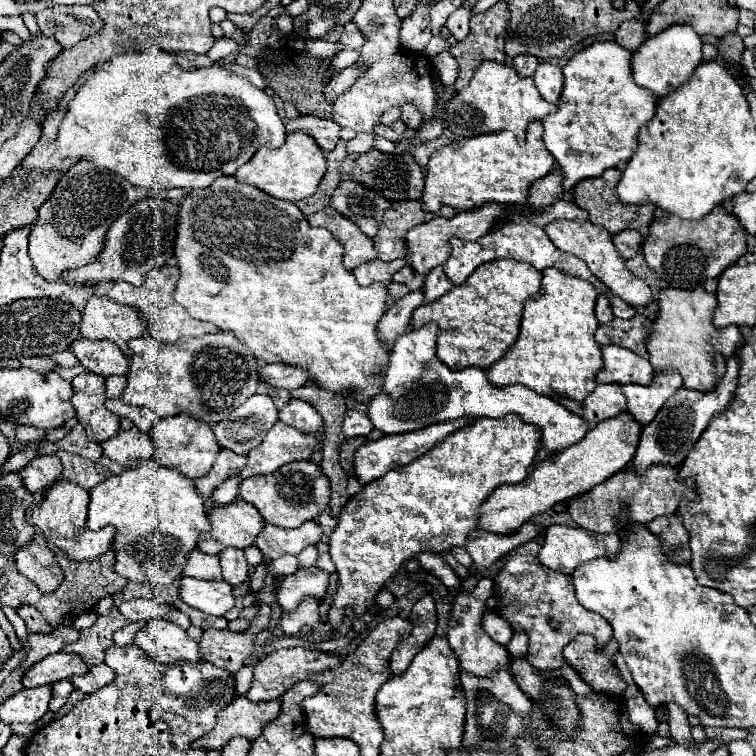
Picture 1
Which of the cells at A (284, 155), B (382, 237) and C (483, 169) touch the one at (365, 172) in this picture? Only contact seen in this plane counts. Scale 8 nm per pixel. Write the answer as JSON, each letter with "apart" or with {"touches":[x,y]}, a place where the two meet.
{"A":"apart","B":{"touches":[407,199]},"C":{"touches":[423,185]}}

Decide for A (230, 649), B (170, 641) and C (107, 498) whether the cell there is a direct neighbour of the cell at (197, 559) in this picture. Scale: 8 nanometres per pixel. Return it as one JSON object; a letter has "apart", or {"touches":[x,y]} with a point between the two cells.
{"A":"apart","B":"apart","C":{"touches":[186,560]}}

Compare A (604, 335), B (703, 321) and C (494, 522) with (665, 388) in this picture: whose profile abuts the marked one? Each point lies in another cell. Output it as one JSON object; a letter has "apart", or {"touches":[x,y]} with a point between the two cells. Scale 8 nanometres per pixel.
{"A":"apart","B":{"touches":[675,370]},"C":{"touches":[632,418]}}

